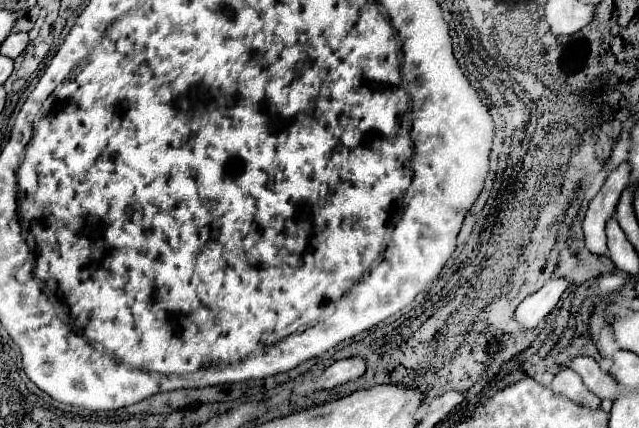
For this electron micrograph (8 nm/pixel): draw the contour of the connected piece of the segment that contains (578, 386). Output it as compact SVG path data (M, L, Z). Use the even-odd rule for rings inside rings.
M570 368L554 376L550 390L556 392L558 396L566 396L568 400L574 400L576 404L582 404L584 408L600 408L600 400L582 384L582 378Z

